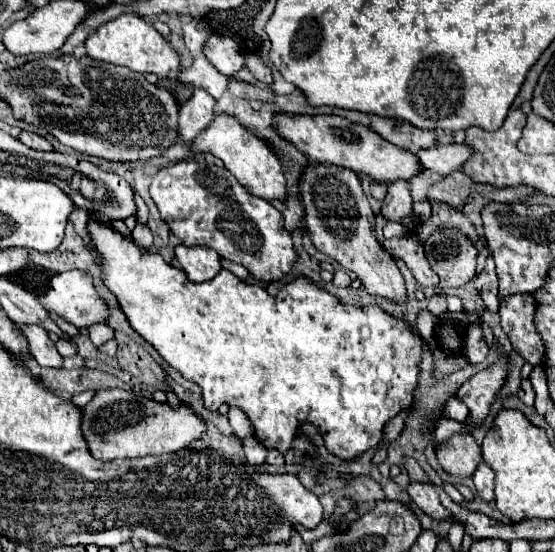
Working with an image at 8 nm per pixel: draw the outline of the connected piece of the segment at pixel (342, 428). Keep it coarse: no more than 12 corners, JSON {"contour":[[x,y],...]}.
{"contour":[[94,218],[102,282],[204,406],[352,460],[420,340],[306,278],[204,284]]}

